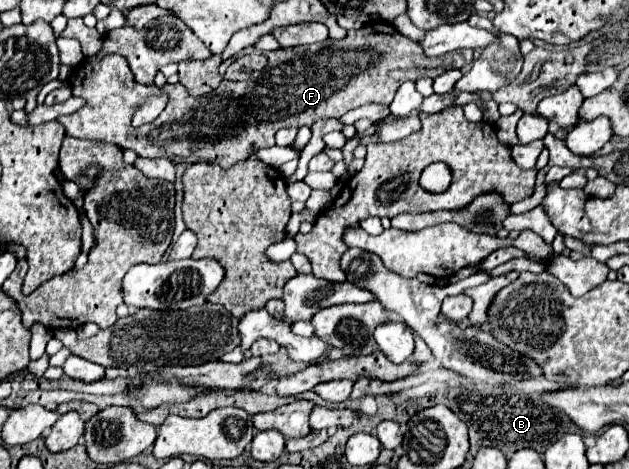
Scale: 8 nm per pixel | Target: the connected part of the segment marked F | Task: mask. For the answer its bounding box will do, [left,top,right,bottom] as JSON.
[58,20,472,170]

